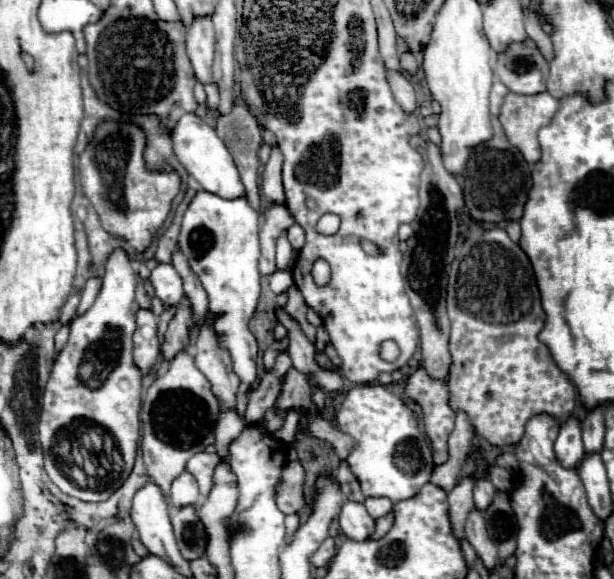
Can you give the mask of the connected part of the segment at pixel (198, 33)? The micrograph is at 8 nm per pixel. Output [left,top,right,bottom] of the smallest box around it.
[187,17,215,83]

